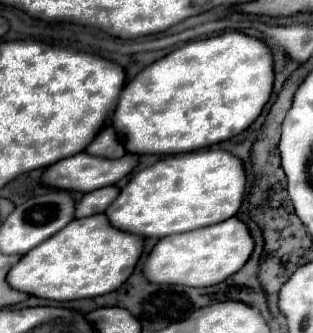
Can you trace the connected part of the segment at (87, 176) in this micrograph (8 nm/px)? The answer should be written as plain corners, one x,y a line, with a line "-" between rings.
79,152
79,156
71,156
53,164
45,170
43,182
47,186
71,192
91,192
103,186
117,184
121,178
137,168
139,156
125,154
123,158
107,160
99,156
91,156
87,152

